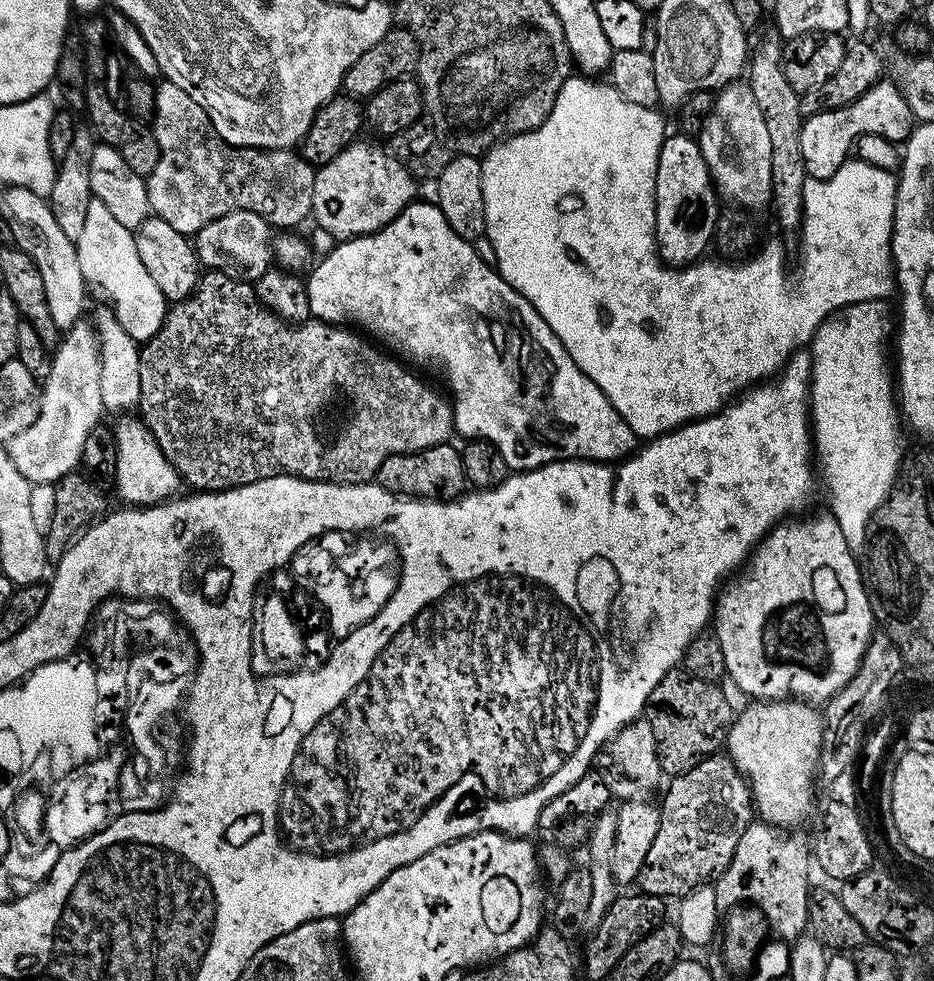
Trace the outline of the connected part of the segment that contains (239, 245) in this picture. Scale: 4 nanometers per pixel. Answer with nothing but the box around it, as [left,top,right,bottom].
[194,211,273,282]

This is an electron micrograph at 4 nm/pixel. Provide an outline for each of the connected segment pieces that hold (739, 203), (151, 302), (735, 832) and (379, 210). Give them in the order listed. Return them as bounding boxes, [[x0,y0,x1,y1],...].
[[698,82,771,210],[74,198,169,342],[635,754,754,898],[312,138,417,240]]

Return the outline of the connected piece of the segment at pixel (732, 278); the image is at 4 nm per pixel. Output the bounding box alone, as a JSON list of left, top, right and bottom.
[480,74,897,438]

